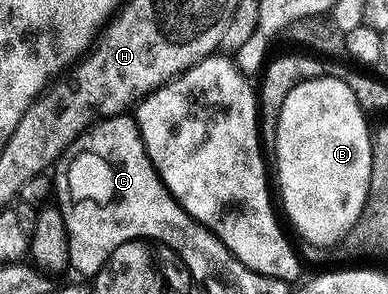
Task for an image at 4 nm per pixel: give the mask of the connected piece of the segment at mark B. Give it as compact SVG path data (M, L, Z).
M319 77L298 83L298 87L294 87L294 91L290 91L284 102L280 104L280 114L276 120L276 136L274 138L276 177L280 180L280 197L284 200L284 209L288 212L293 227L300 232L299 240L301 242L335 247L334 245L338 244L348 232L351 234L357 228L370 187L372 133L370 132L370 125L368 129L367 119L369 120L365 110L361 109L360 104L354 99L354 91L350 91L350 87L346 87L346 83L342 83L337 77Z

